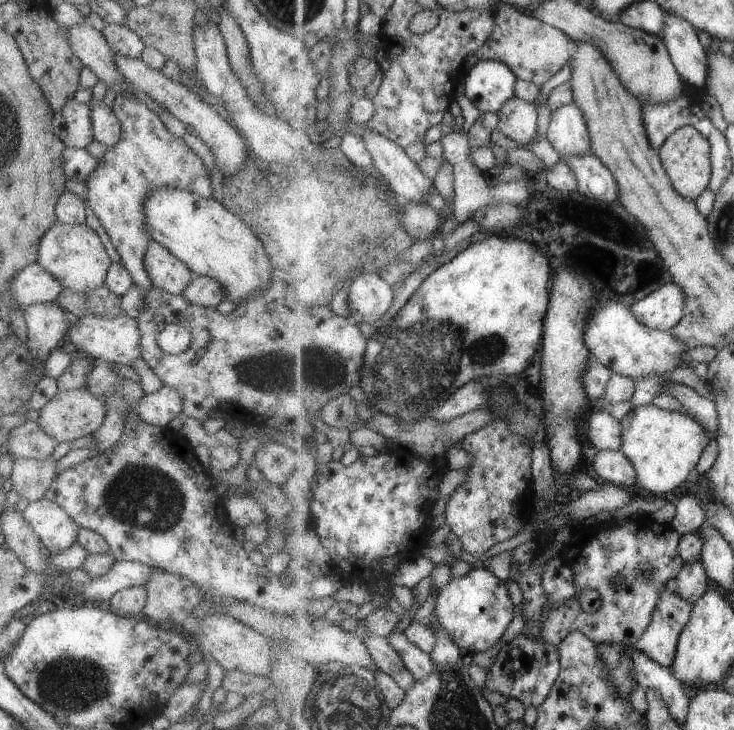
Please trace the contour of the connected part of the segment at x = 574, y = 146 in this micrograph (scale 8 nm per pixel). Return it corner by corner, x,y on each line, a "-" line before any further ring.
574,100
552,113
547,139
563,158
575,154
593,154
586,118

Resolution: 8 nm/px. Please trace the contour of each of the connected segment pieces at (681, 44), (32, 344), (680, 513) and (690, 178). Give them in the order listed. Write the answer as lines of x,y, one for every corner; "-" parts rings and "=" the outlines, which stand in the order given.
665,11
665,28
661,34
682,78
696,90
707,92
710,58
695,26
689,20
=
55,302
31,304
22,309
22,312
27,326
26,346
32,361
44,363
49,352
66,337
75,316
62,310
=
688,492
673,498
673,502
677,506
677,516
670,524
681,536
697,533
708,524
706,507
693,494
=
694,126
677,129
669,135
665,144
660,148
661,162
663,162
669,178
673,181
673,186
679,194
691,201
696,201
709,188
709,180
713,174
711,150
712,146
709,144
709,140

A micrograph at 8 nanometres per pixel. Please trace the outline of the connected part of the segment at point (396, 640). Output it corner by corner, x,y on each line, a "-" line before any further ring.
392,632
388,637
391,646
403,658
405,667
414,675
415,680
421,681
437,670
431,661
431,656
416,646
405,634
405,632

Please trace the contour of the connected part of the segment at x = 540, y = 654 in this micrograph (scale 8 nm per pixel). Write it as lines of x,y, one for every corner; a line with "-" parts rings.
541,622
525,624
527,630
540,637
542,644
537,644
535,640
527,638
524,632
515,636
509,644
500,648
484,681
489,690
498,691
508,699
517,699
526,707
532,706
536,709
542,706
549,697
553,684
562,670
558,646
548,644
542,638
542,626

